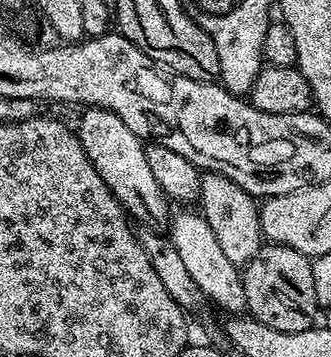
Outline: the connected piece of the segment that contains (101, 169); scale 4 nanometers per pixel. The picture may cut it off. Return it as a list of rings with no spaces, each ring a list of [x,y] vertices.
[[[90,107],[80,114],[80,123],[76,125],[80,145],[93,169],[102,177],[103,183],[114,193],[117,201],[135,222],[140,221],[144,223],[143,226],[152,229],[162,229],[162,226],[165,228],[170,219],[170,203],[151,172],[143,140],[132,133],[113,111]]]

